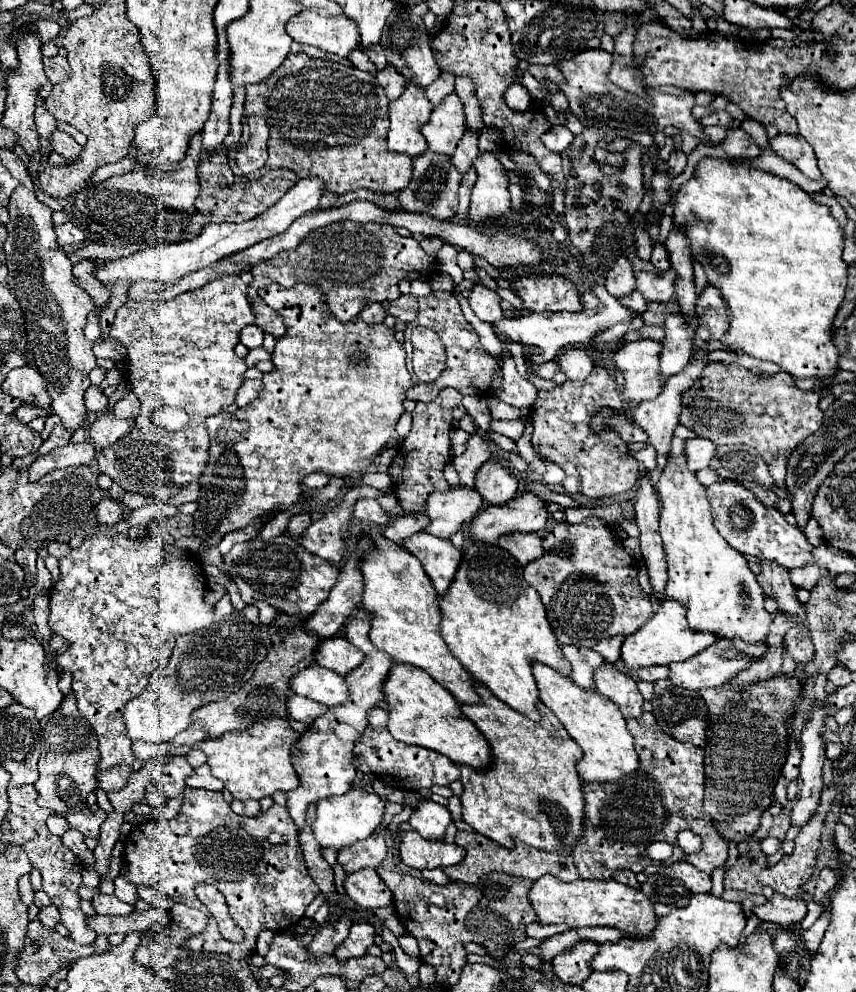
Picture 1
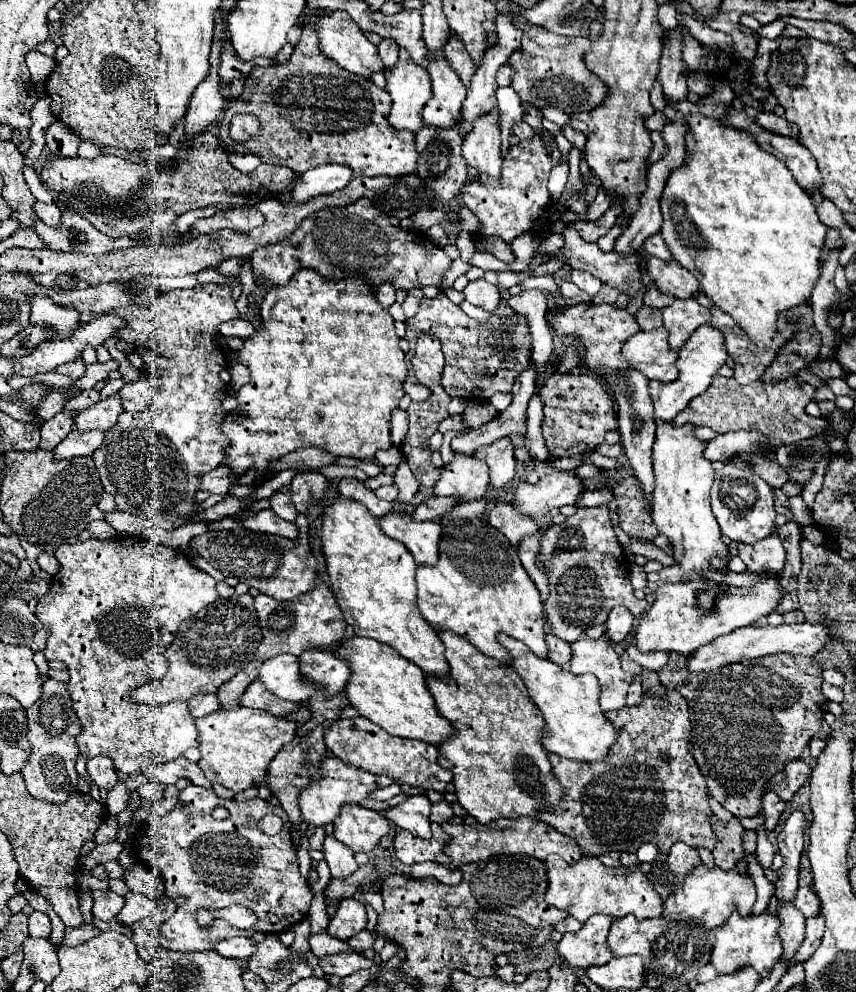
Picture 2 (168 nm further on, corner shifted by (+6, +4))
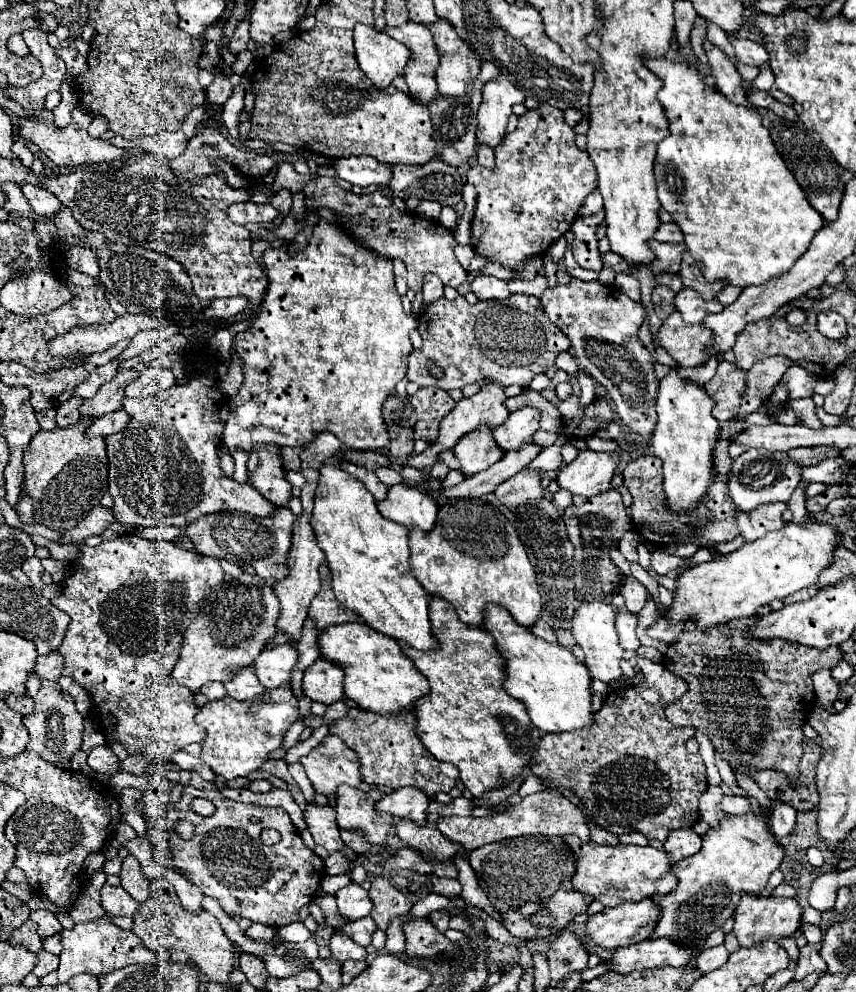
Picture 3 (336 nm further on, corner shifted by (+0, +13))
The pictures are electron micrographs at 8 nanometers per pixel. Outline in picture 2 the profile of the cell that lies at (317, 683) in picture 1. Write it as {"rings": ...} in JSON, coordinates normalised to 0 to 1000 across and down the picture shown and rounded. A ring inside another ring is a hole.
{"rings":[[[326,659],[310,665],[303,673],[303,685],[317,700],[338,708],[359,708],[373,696],[352,685],[349,663],[342,659]]]}

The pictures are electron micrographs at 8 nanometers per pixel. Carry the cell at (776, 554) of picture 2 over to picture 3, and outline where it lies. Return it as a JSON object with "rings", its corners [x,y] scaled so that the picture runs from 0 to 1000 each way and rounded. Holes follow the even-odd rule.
{"rings":[[[903,507],[903,509],[889,509],[877,517],[863,517],[861,527],[863,527],[866,541],[870,545],[882,545],[891,541],[896,535],[915,533],[917,527],[912,523],[912,517],[917,515],[917,511],[919,509],[915,507]]]}

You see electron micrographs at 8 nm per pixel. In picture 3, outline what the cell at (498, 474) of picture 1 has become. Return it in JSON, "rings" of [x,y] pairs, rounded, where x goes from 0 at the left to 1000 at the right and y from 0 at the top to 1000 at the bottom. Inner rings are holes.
{"rings":[[[609,410],[595,422],[576,432],[576,443],[588,455],[602,455],[623,441],[630,432],[630,414],[625,410]]]}

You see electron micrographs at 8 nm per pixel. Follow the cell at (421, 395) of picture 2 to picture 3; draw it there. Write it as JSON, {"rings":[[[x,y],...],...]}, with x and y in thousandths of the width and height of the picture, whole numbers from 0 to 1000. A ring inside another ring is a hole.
{"rings":[[[539,297],[529,303],[515,299],[489,318],[488,334],[494,348],[478,356],[475,382],[489,390],[513,388],[520,394],[541,392],[550,386],[564,388],[569,380],[583,384],[588,390],[599,386],[616,390],[627,376],[637,376],[648,368],[648,360],[655,354],[667,352],[660,336],[644,328],[632,303],[618,297],[557,303],[555,307],[548,307]],[[501,366],[508,366],[518,374],[515,382],[501,376]]]}

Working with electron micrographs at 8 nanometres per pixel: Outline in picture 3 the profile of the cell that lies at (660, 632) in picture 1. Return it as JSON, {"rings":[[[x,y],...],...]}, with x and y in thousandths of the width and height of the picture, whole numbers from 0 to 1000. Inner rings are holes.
{"rings":[[[919,527],[915,535],[896,537],[884,545],[870,547],[859,557],[798,576],[789,584],[791,592],[784,596],[786,608],[777,614],[779,628],[793,630],[810,626],[817,634],[831,634],[856,624],[877,622],[887,612],[952,590],[957,578],[973,566],[973,553],[980,547],[975,535],[971,529],[943,527],[936,531]],[[852,584],[861,584],[861,588]]]}

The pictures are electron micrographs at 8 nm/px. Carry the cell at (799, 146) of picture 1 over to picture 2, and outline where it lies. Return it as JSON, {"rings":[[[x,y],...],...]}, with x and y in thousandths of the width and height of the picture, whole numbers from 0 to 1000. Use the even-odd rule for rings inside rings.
{"rings":[[[887,113],[887,117],[882,121],[894,131],[901,131],[905,135],[915,135],[915,137],[922,137],[922,139],[931,139],[931,127],[919,123],[915,117],[908,117],[903,113]]]}

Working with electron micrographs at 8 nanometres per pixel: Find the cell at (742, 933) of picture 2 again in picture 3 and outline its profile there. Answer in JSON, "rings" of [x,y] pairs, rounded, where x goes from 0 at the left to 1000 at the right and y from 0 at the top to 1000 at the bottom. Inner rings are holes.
{"rings":[[[868,902],[859,918],[856,941],[866,955],[880,955],[891,949],[910,949],[912,945],[926,943],[936,932],[936,914],[929,906],[919,904],[877,904]]]}

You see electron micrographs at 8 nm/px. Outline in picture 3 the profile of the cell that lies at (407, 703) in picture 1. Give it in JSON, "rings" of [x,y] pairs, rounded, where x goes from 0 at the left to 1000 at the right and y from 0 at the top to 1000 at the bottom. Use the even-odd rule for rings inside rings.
{"rings":[[[429,628],[387,630],[373,640],[373,652],[380,664],[401,672],[403,701],[426,717],[461,723],[468,717],[480,717],[485,707],[504,697],[499,682],[471,658],[468,650],[459,642],[440,638]]]}

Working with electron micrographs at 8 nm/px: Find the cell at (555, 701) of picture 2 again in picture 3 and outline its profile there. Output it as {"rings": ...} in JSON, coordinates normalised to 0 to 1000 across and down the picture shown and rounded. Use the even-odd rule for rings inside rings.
{"rings":[[[583,610],[569,612],[564,630],[576,640],[585,660],[592,664],[592,699],[613,709],[623,731],[632,739],[674,737],[695,731],[695,719],[690,717],[693,697],[688,674],[672,660],[667,660],[662,652],[644,650],[625,642],[618,634],[599,626],[595,616]]]}

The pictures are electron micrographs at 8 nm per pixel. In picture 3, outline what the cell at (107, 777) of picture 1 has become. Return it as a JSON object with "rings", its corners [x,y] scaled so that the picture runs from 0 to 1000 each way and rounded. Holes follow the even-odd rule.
{"rings":[[[125,751],[109,753],[104,757],[102,769],[104,769],[106,775],[111,775],[113,779],[120,779],[120,781],[134,781],[134,779],[139,779],[139,765],[130,757],[130,753],[125,753]]]}

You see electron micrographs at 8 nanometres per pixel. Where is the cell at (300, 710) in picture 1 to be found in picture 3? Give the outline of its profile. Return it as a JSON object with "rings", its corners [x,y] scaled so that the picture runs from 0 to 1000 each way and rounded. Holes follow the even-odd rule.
{"rings":[[[286,672],[282,674],[272,686],[268,686],[263,691],[265,701],[277,705],[277,707],[296,707],[296,705],[305,705],[310,703],[312,695],[307,695],[307,691],[303,691],[303,684],[298,682],[298,674],[296,672]]]}

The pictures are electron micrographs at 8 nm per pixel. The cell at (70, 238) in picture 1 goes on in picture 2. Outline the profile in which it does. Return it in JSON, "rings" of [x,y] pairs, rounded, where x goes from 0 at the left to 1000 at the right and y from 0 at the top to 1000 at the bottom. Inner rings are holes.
{"rings":[[[41,204],[41,216],[55,226],[55,228],[69,228],[71,222],[71,214],[64,206],[50,206],[50,204]]]}

